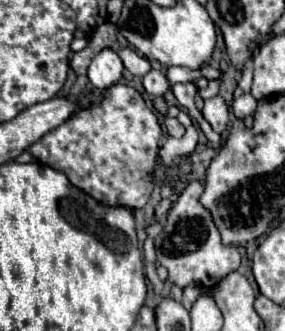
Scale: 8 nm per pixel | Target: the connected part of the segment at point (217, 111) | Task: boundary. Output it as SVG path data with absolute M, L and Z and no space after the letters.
M212 96L204 100L202 114L218 134L222 134L230 122L230 108L222 96Z

